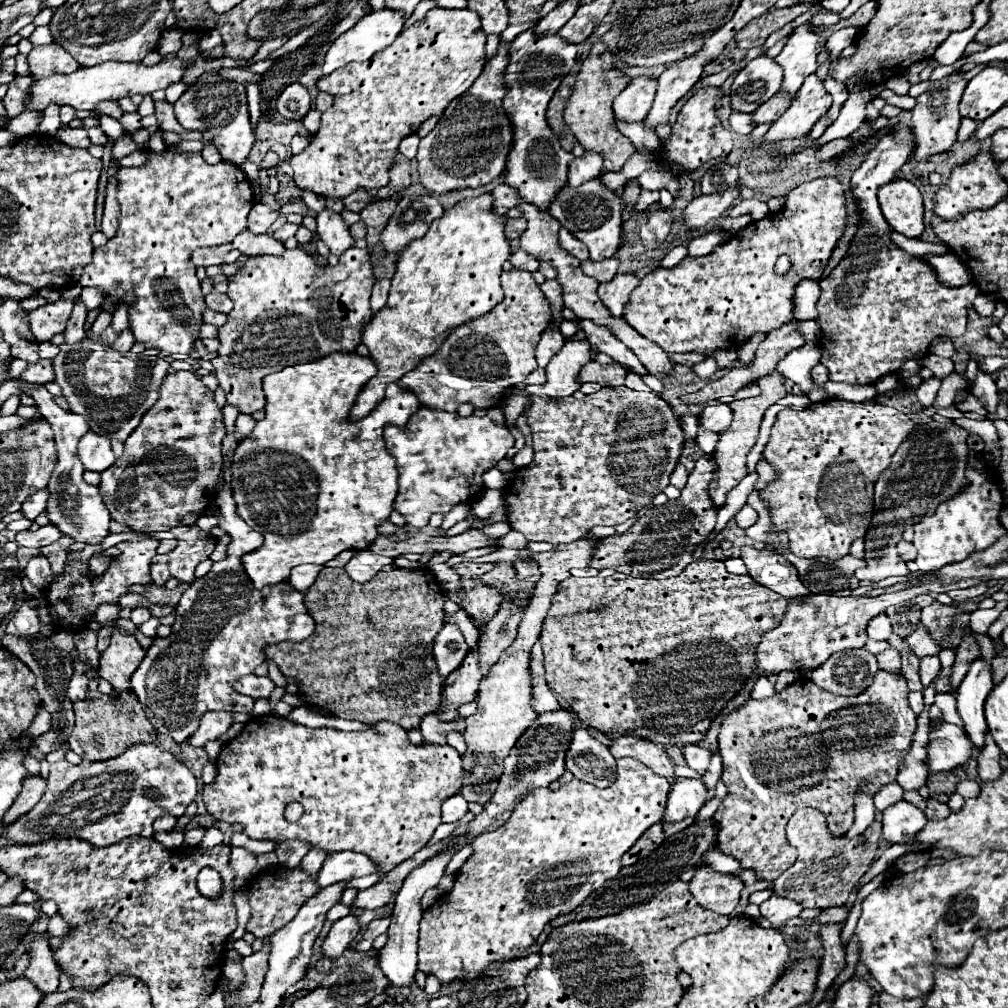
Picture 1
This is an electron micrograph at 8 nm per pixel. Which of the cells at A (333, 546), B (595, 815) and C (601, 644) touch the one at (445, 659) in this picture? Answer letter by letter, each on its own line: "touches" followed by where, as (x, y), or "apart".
A: apart
B: apart
C: apart

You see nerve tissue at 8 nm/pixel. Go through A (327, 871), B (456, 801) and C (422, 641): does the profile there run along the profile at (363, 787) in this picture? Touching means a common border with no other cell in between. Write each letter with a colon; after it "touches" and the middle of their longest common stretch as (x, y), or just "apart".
A: touches (358, 852)
B: touches (443, 802)
C: touches (392, 722)

